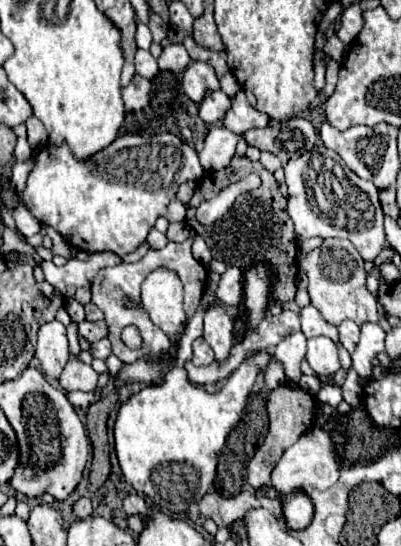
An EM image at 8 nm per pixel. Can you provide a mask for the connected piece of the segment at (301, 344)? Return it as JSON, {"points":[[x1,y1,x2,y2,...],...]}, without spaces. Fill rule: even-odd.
{"points":[[301,332,287,336,273,350,273,356,277,358,277,362,283,364,283,372,289,386,299,384,299,378,301,378,299,364,305,358,305,352,307,352,307,338]]}

